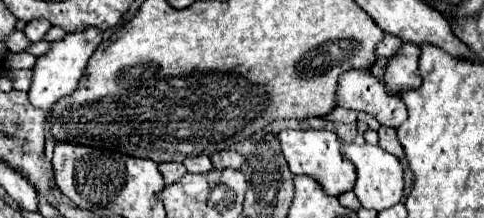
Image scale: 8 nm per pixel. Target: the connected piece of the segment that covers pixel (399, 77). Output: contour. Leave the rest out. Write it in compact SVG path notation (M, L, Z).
M403 43L401 51L387 61L385 69L385 85L389 91L399 93L403 87L419 87L419 55L421 49L415 43Z

